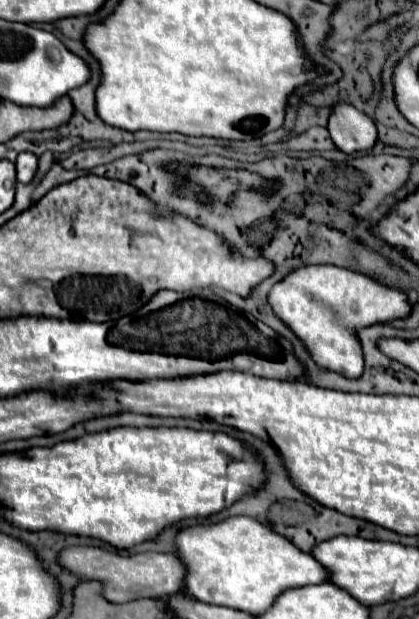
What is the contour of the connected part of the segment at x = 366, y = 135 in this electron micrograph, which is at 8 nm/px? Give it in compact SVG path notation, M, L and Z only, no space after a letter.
M352 104L334 106L328 120L328 130L334 144L346 154L372 150L378 140L376 124L366 114L358 112Z

